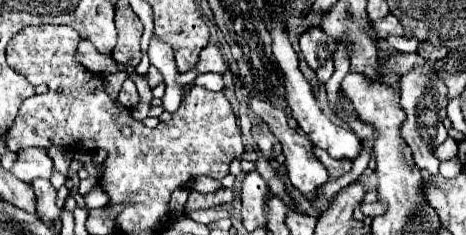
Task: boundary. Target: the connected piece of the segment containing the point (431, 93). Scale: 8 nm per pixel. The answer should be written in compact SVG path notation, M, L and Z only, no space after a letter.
M431 67L411 69L411 73L407 77L403 77L403 81L399 83L401 103L403 103L403 109L407 109L407 121L403 125L403 139L407 143L411 143L415 163L421 169L427 169L431 175L439 175L439 159L435 157L433 147L435 147L435 143L443 143L447 139L447 129L443 127L443 119L447 117L445 107L447 107L449 99L445 97L445 85L429 79L429 75L427 75L429 71L431 71Z

